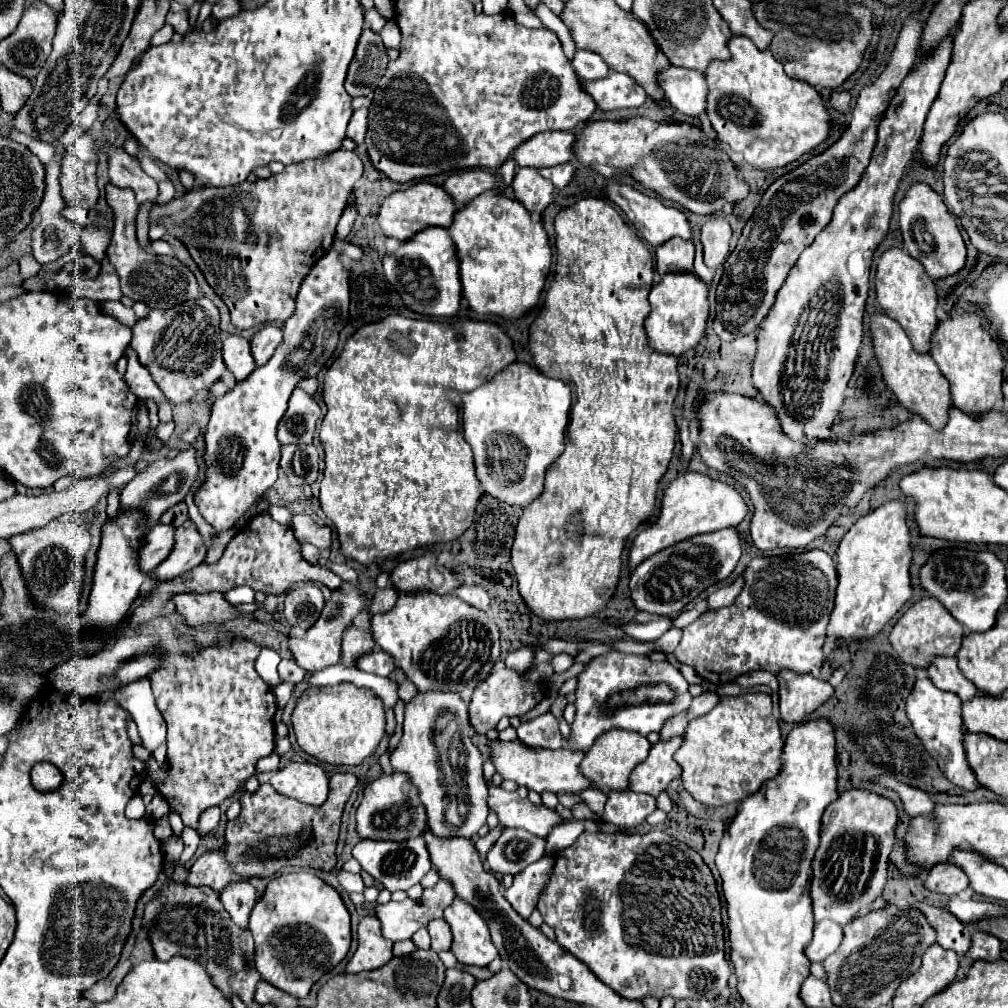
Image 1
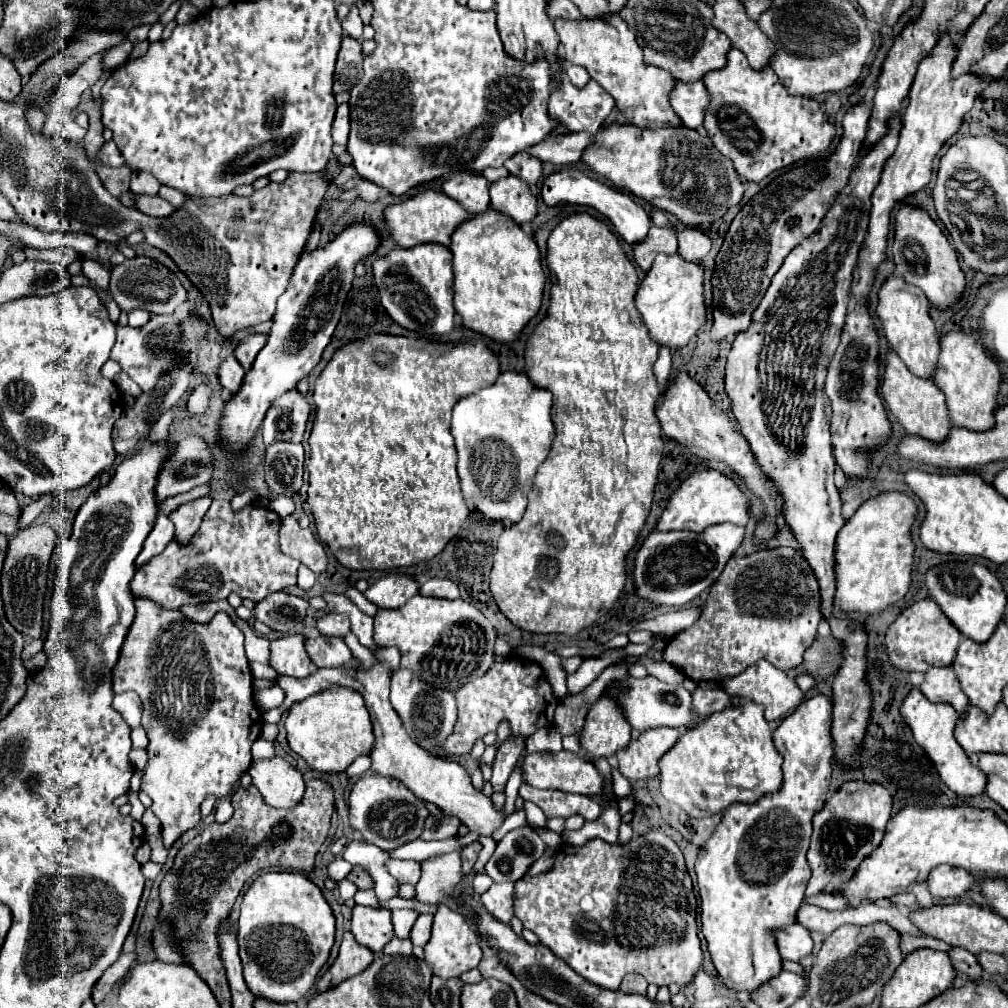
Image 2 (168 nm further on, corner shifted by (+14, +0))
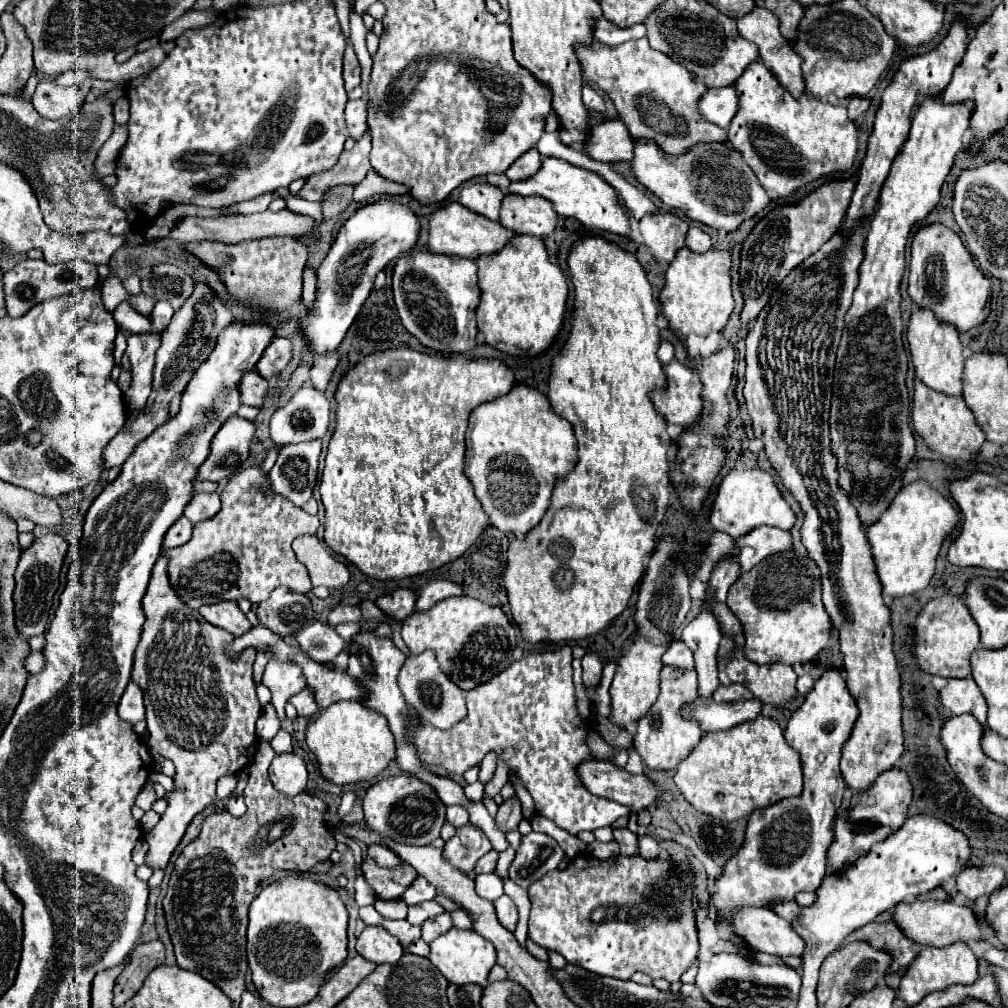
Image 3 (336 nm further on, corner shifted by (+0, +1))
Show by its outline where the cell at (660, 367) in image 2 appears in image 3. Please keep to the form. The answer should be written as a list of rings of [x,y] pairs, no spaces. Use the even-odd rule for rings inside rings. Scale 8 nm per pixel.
[[[661,340],[661,346],[659,346],[659,352],[657,352],[661,364],[665,366],[667,362],[671,362],[675,356],[673,356],[673,344],[669,340]]]

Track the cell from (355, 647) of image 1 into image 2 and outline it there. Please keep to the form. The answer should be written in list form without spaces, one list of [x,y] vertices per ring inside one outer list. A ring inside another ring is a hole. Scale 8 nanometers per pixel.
[[[325,613],[317,619],[317,629],[323,637],[343,637],[349,633],[349,617],[343,613]]]

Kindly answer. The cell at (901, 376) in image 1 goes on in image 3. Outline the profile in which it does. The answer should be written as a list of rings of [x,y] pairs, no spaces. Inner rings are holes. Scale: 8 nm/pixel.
[[[917,378],[913,382],[911,418],[913,418],[915,430],[927,442],[927,446],[951,460],[967,460],[967,458],[975,456],[985,442],[985,436],[983,436],[981,428],[977,426],[973,412],[967,408],[963,396],[947,396],[943,392],[937,392],[937,390],[925,386]]]

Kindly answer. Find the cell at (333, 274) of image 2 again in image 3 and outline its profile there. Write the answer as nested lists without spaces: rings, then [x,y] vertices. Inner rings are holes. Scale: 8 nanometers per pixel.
[[[381,200],[359,208],[339,230],[329,254],[317,268],[317,292],[315,302],[303,310],[299,318],[299,332],[303,336],[305,348],[315,356],[333,352],[345,332],[359,314],[363,302],[373,290],[373,280],[379,270],[383,270],[391,260],[411,250],[419,236],[417,216],[395,202]]]

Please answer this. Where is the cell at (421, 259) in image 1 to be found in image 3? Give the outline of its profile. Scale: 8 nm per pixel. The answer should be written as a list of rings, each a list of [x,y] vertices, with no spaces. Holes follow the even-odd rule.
[[[417,252],[411,258],[401,256],[393,266],[393,298],[401,324],[423,346],[447,354],[473,350],[477,336],[475,308],[479,304],[477,266],[473,260],[433,252]]]

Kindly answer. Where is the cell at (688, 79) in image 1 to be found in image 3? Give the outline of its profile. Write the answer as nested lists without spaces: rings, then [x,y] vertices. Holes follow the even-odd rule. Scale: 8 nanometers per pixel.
[[[709,88],[699,98],[701,116],[721,128],[727,128],[737,108],[739,108],[739,100],[735,96],[735,88]]]

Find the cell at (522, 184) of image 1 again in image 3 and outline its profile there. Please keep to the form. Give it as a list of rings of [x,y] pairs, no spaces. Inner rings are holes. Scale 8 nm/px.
[[[509,192],[501,202],[499,222],[517,234],[545,238],[557,226],[557,212],[551,208],[551,202],[547,198],[519,196]]]

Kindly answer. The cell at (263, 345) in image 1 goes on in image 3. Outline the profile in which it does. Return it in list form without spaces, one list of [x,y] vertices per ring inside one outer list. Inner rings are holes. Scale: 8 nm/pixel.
[[[273,338],[257,362],[257,372],[263,378],[279,376],[291,360],[291,342],[287,338]]]

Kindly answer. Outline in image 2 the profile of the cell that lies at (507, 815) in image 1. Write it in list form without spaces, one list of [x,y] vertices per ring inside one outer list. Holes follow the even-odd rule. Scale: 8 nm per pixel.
[[[353,657],[353,661],[349,661],[349,665],[341,665],[341,667],[335,667],[335,669],[315,669],[305,679],[279,677],[277,685],[285,691],[285,701],[283,701],[281,707],[266,711],[263,714],[263,720],[277,724],[283,713],[287,713],[291,709],[293,703],[299,703],[299,701],[303,701],[303,699],[307,699],[315,693],[321,693],[321,691],[333,687],[333,685],[355,689],[365,699],[365,707],[371,713],[373,731],[375,731],[375,737],[377,737],[373,753],[371,753],[371,771],[375,771],[379,775],[389,775],[393,779],[399,779],[419,799],[423,799],[427,803],[433,803],[435,807],[439,807],[447,815],[453,815],[453,817],[461,819],[461,823],[465,823],[471,831],[479,831],[481,835],[491,835],[503,823],[503,819],[505,819],[503,811],[493,809],[491,799],[485,797],[481,791],[475,791],[475,787],[471,785],[471,777],[467,775],[467,771],[459,763],[429,755],[425,749],[421,749],[409,737],[409,733],[405,731],[397,711],[389,703],[389,679],[391,679],[391,669],[389,669],[387,663],[375,661],[371,667],[363,667],[355,657]]]

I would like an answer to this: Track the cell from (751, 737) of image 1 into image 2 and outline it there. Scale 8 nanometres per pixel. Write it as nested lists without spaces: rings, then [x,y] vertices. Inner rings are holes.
[[[749,701],[745,707],[727,707],[721,713],[705,717],[705,721],[701,721],[697,727],[685,729],[677,745],[659,761],[661,795],[679,805],[689,817],[709,817],[725,811],[733,803],[755,803],[765,793],[779,791],[783,783],[781,763],[783,759],[773,745],[771,729],[763,717],[761,705]]]

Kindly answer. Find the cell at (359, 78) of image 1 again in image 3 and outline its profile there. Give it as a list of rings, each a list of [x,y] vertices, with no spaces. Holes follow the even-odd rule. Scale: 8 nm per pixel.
[[[347,44],[347,50],[345,50],[345,58],[343,58],[343,80],[345,80],[345,90],[347,92],[351,92],[355,86],[361,84],[361,64],[357,60],[353,44]]]

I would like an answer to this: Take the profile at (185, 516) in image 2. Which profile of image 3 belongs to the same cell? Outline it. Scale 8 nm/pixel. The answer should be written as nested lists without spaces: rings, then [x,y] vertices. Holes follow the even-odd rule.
[[[195,494],[191,502],[185,506],[185,516],[197,524],[203,520],[213,518],[221,510],[221,498],[219,494]]]

